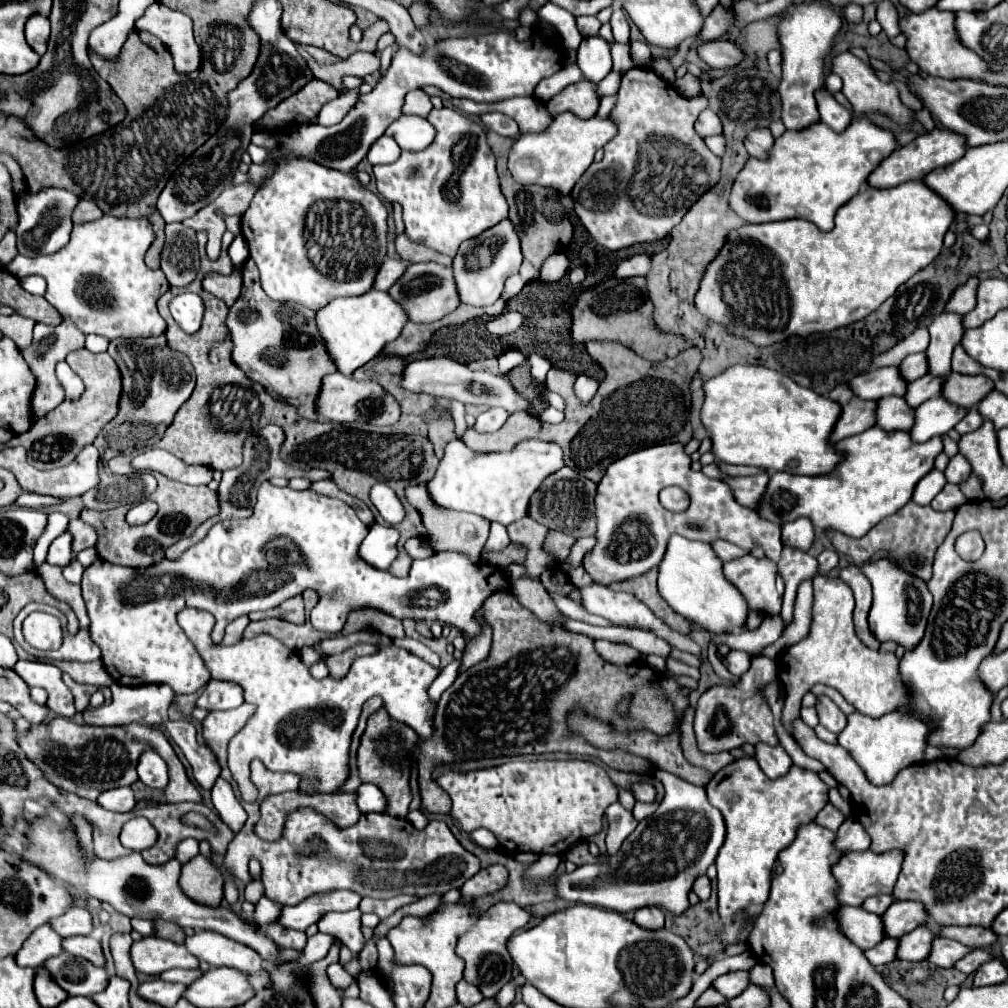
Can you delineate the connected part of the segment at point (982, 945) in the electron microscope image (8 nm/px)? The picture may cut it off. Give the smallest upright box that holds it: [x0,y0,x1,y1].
[941,927,997,949]

